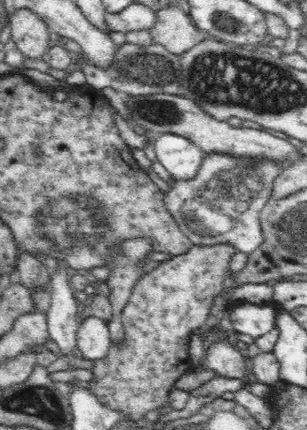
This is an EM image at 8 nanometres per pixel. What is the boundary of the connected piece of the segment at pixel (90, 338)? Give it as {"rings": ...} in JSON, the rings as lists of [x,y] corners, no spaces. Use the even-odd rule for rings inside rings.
{"rings":[[[95,315],[81,322],[76,338],[78,354],[89,360],[103,358],[112,344],[108,322]]]}

